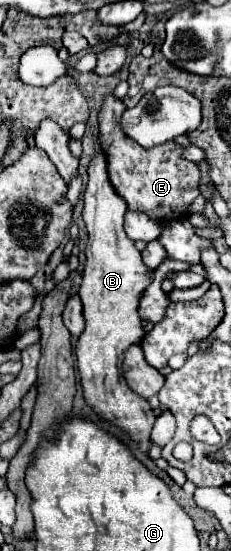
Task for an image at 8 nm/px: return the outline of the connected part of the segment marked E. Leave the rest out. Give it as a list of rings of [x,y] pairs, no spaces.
[[[107,95],[99,109],[99,145],[107,159],[107,173],[115,193],[125,199],[129,211],[143,211],[155,219],[185,217],[187,205],[199,197],[199,169],[195,163],[181,157],[177,143],[163,143],[155,149],[143,149],[135,141],[125,139],[119,119],[125,105],[115,95]]]

